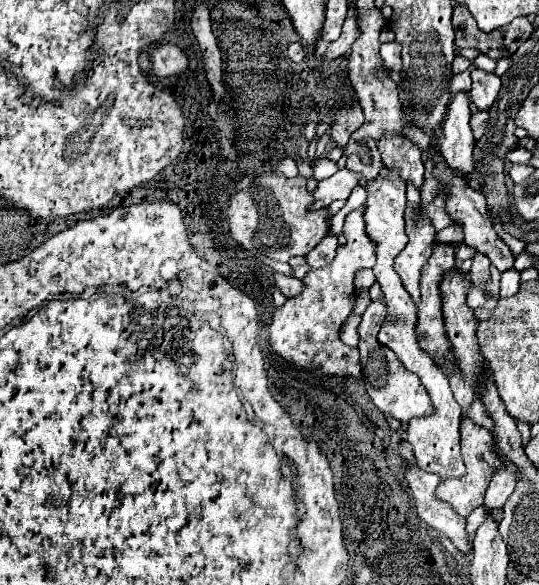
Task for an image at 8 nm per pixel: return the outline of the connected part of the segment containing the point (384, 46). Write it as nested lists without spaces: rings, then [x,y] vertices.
[[[396,41],[382,43],[380,46],[380,55],[386,67],[392,69],[393,72],[401,73],[403,71],[401,51],[402,46]]]

